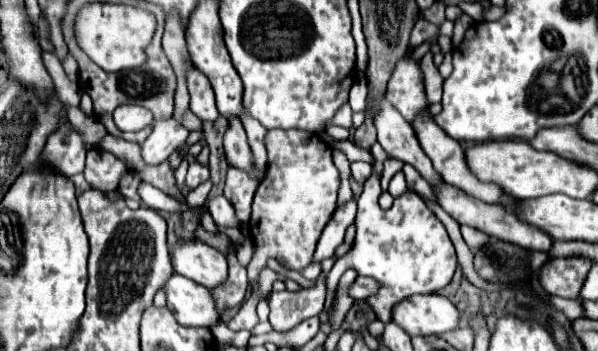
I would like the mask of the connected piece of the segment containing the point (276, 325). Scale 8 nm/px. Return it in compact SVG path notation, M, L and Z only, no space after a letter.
M324 277L312 289L272 291L270 295L270 325L274 331L290 331L308 317L320 315L326 299Z

